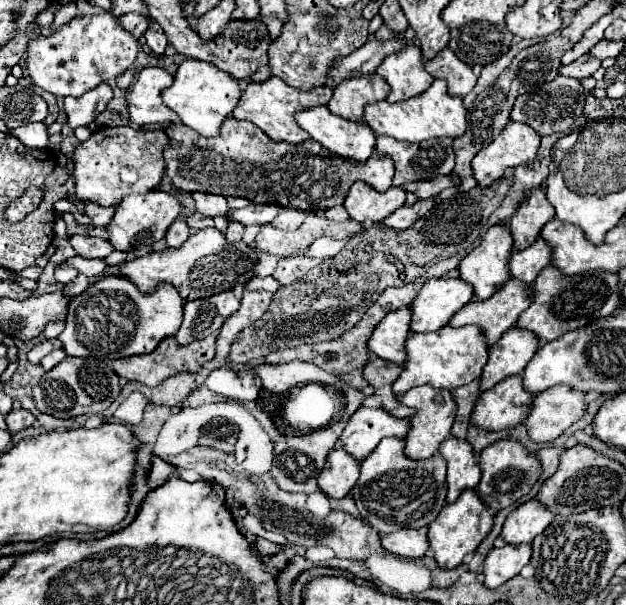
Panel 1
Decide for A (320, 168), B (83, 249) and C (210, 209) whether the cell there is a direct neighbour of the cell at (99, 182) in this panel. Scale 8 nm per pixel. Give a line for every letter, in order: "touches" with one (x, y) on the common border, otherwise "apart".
A: touches (163, 152)
B: apart
C: apart

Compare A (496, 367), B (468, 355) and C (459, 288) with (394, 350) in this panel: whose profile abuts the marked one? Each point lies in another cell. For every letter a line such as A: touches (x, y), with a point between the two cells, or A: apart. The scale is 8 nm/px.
A: apart
B: touches (405, 349)
C: touches (410, 319)

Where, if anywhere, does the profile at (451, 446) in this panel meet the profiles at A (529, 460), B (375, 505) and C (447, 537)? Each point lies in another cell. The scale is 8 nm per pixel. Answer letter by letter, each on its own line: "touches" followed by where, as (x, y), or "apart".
A: touches (481, 471)
B: touches (446, 474)
C: touches (461, 494)

